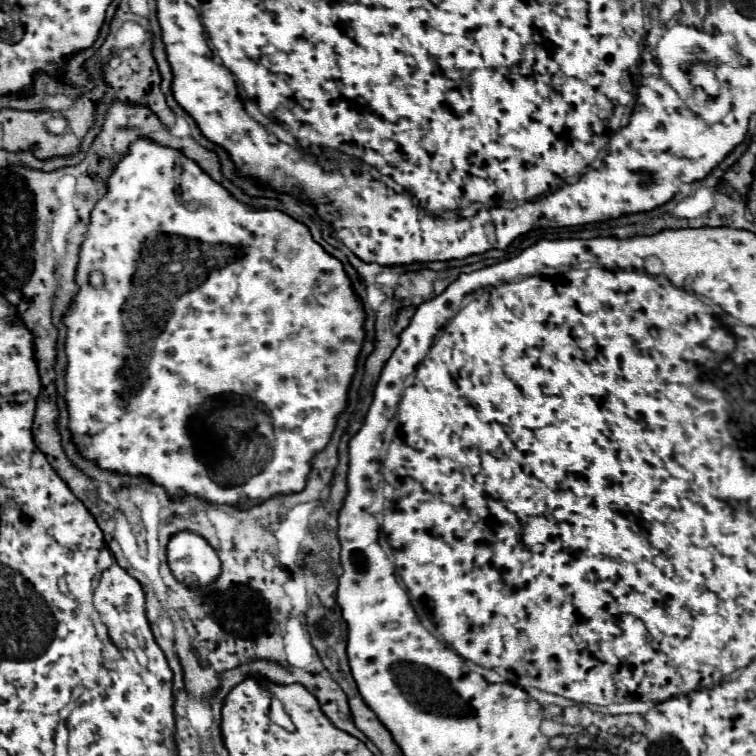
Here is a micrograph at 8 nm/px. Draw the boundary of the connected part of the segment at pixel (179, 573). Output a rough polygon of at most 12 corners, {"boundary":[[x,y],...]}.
{"boundary":[[196,533],[168,543],[172,575],[208,587],[220,575],[216,551]]}

